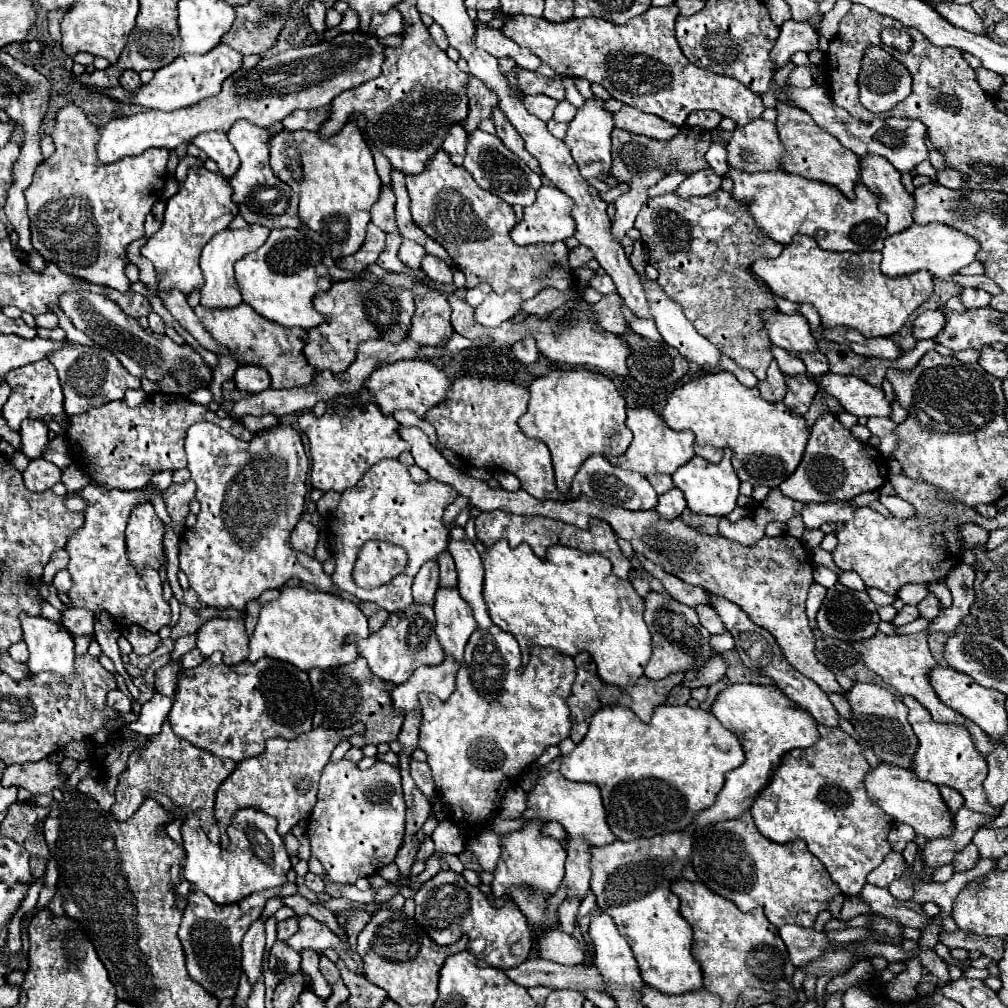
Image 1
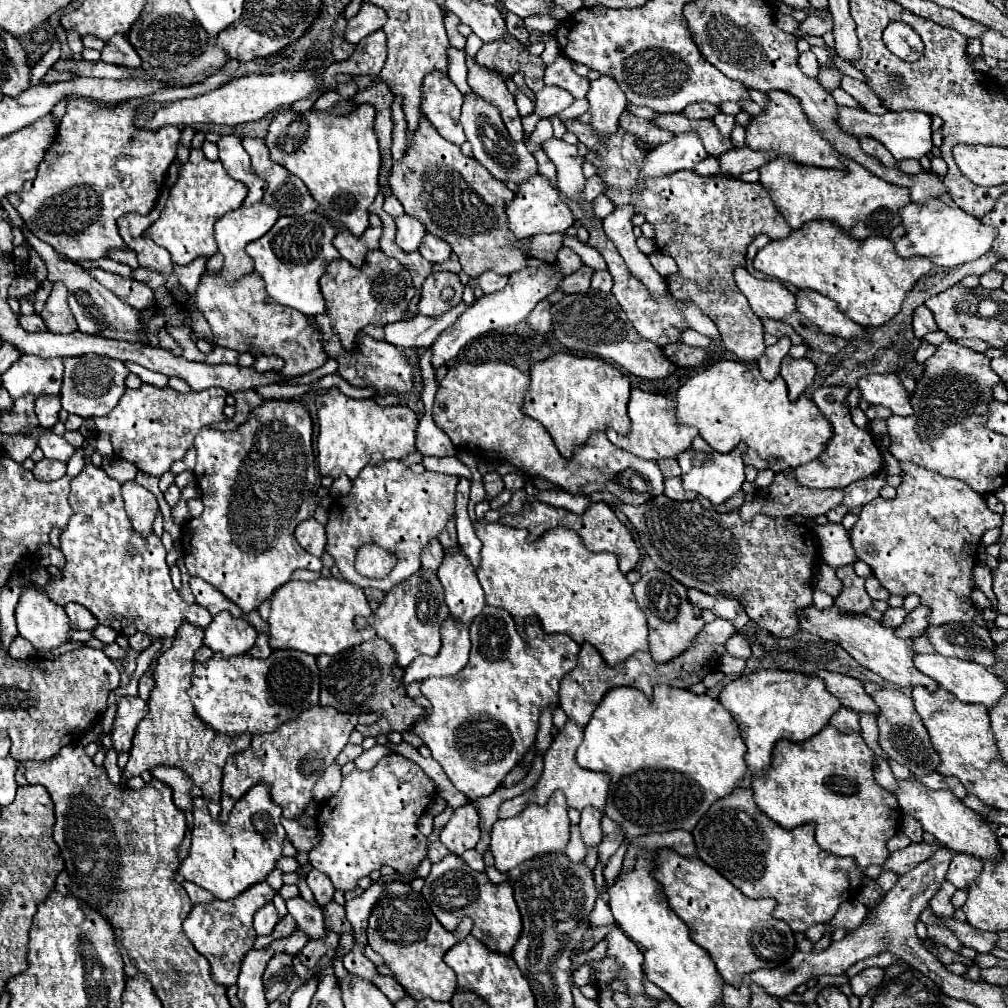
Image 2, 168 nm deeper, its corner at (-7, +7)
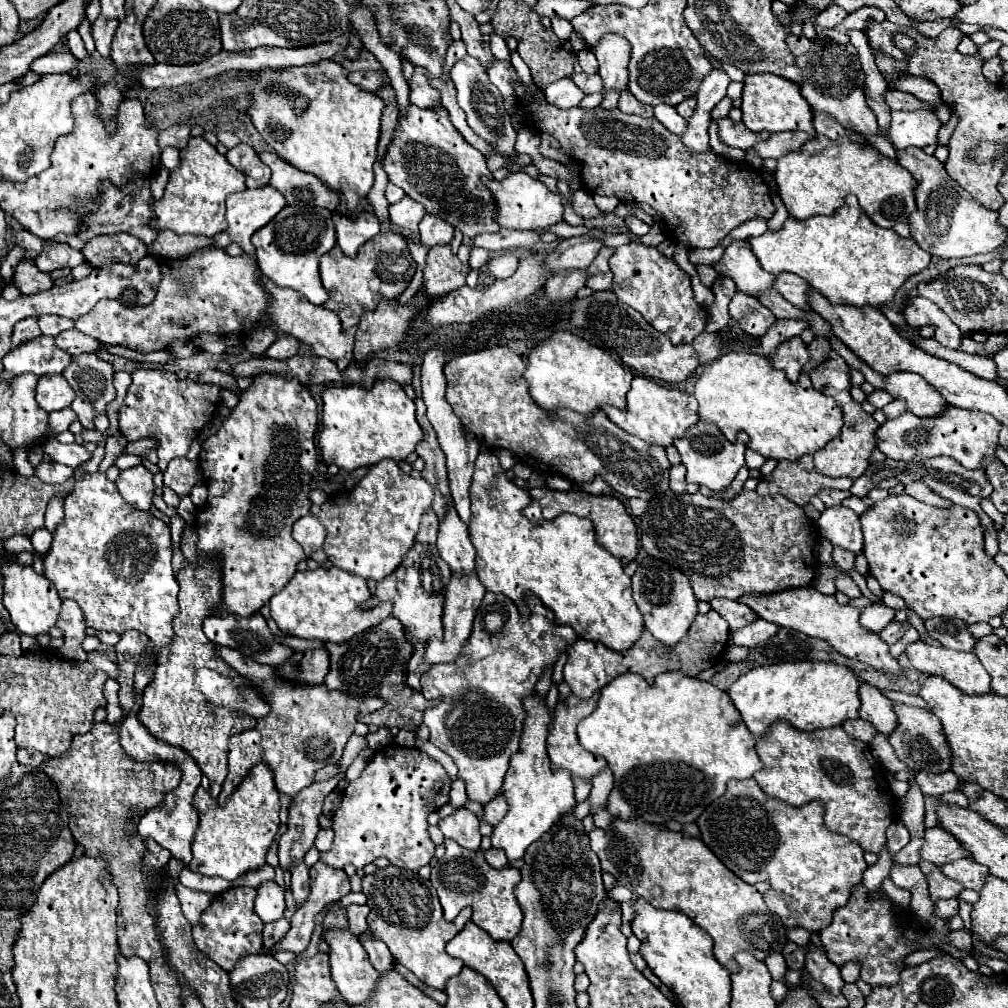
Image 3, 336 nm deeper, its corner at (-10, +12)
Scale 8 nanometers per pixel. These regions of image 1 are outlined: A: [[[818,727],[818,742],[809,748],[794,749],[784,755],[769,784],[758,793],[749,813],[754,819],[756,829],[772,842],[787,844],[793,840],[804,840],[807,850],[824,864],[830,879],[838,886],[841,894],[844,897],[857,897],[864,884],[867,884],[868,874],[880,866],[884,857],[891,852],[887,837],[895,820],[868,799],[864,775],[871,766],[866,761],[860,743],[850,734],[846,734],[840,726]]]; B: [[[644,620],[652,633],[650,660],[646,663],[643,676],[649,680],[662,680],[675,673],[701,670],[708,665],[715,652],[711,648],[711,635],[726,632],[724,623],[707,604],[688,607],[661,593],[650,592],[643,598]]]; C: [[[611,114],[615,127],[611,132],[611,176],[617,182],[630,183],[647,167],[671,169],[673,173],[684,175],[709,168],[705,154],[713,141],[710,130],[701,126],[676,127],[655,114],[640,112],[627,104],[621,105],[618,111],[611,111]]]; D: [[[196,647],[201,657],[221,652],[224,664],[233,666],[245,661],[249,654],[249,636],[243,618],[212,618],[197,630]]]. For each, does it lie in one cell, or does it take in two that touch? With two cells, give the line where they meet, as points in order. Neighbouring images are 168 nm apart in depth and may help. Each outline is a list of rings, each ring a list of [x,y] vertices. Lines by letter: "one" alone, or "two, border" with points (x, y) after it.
A: one
B: two, border (695, 607), (694, 610), (699, 622), (711, 634)
C: two, border (680, 127), (678, 133), (667, 139), (656, 139), (620, 127), (615, 128)
D: one

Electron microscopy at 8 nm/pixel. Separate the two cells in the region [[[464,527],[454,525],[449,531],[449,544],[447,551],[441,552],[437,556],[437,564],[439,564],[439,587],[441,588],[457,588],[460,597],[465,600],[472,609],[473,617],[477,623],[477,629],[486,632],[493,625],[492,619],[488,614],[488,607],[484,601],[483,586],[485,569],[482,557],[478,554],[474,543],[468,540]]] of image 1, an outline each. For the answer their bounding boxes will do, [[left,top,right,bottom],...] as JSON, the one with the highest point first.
[[447,525,493,632],[436,551,458,588]]

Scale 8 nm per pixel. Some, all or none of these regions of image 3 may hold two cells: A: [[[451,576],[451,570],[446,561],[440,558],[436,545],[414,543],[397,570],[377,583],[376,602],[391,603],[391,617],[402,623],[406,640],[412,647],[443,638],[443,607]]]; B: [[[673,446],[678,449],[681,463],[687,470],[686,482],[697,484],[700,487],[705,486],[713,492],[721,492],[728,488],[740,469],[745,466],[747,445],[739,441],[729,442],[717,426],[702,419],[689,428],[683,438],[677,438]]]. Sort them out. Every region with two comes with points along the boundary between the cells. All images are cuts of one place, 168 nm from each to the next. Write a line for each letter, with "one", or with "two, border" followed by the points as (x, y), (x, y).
A: one
B: one

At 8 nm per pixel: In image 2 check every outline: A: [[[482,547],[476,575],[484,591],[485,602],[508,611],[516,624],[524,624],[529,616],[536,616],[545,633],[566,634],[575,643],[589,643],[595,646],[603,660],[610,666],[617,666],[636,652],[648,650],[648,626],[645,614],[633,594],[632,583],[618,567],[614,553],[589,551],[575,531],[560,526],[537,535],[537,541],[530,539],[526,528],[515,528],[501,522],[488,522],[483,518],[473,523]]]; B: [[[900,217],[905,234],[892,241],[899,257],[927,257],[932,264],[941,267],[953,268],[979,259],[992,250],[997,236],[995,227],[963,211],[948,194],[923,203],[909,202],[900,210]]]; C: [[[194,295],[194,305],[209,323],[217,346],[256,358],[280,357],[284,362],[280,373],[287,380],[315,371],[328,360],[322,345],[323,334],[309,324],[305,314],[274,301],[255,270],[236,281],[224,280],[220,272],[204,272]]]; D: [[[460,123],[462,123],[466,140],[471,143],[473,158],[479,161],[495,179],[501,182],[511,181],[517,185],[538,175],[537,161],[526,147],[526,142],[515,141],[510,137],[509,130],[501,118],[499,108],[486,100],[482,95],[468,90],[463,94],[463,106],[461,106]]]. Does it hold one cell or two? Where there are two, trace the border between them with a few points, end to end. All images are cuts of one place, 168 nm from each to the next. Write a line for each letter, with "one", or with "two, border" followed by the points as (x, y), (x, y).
A: one
B: one
C: one
D: one

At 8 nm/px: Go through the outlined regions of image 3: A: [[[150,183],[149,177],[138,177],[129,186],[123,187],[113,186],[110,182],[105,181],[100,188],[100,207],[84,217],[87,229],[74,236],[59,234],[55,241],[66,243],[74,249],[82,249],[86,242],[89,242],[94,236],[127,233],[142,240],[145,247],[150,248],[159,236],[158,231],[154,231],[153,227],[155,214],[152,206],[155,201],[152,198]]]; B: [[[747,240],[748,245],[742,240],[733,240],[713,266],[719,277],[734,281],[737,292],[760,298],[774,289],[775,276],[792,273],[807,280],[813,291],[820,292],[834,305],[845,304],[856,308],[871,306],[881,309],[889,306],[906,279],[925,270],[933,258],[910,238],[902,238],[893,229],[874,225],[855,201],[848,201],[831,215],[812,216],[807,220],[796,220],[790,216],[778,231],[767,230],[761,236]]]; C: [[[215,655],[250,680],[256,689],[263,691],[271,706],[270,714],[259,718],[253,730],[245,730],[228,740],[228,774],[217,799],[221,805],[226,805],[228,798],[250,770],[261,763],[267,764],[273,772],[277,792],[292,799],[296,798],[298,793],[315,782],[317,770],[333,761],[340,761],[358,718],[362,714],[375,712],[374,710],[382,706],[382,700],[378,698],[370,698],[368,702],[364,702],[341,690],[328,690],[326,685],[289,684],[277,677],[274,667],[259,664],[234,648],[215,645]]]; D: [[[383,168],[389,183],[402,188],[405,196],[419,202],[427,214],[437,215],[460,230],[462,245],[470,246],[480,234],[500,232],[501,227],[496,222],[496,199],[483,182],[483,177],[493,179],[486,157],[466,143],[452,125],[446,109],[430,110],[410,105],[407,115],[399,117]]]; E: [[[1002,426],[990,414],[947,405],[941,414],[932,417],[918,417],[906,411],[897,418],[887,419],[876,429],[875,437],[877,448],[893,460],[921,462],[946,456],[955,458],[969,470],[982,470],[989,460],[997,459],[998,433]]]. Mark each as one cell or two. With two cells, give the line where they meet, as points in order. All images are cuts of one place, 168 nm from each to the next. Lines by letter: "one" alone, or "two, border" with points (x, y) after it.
A: one
B: two, border (748, 245), (759, 264), (774, 277)
C: one
D: one
E: one

